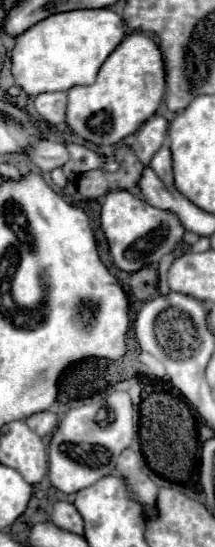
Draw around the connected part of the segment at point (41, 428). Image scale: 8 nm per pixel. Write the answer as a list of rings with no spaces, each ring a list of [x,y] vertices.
[[[42,411],[42,413],[28,417],[26,425],[30,425],[30,429],[34,429],[40,437],[46,437],[46,435],[54,433],[54,429],[58,425],[58,417],[52,411]]]

